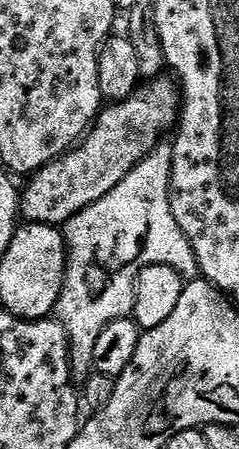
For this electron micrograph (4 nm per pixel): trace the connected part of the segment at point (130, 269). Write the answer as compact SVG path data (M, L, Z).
M161 142L130 170L129 175L125 176L112 192L103 196L99 202L87 206L80 214L65 223L66 278L54 313L71 342L71 372L76 379L86 379L95 369L93 348L97 345L97 336L101 336L101 332L105 332L105 328L113 320L134 315L136 282L144 265L170 265L187 282L200 277L192 244L187 234L181 232L181 226L173 216L171 204L173 150L174 147L170 143Z

